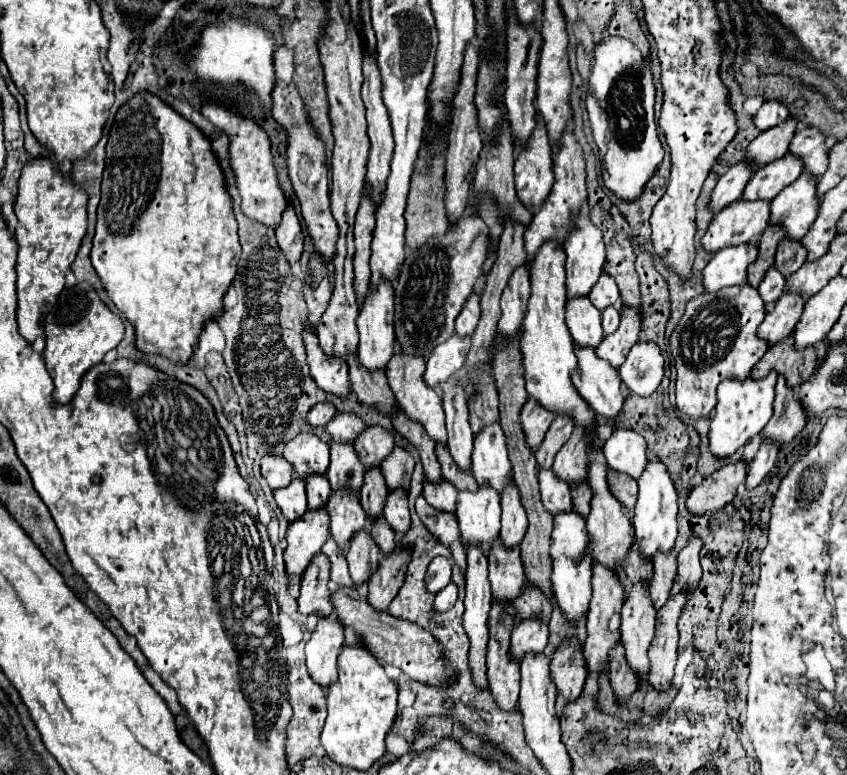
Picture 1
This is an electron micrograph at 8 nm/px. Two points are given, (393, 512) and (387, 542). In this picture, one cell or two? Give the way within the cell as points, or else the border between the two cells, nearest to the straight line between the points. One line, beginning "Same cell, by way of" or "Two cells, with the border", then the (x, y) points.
Two cells, with the border (382, 515), (384, 515), (384, 518), (388, 521), (388, 524), (391, 525), (392, 530), (397, 535)

